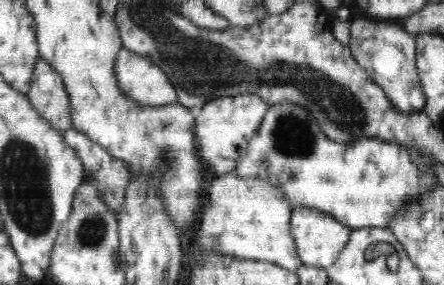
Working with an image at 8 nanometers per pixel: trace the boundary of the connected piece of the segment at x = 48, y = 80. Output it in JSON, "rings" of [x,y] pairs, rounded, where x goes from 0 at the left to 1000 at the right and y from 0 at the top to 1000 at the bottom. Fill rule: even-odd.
{"rings":[[[88,200],[77,232],[65,323],[59,330],[79,386],[119,453],[149,460],[162,449],[155,333],[135,260]]]}

